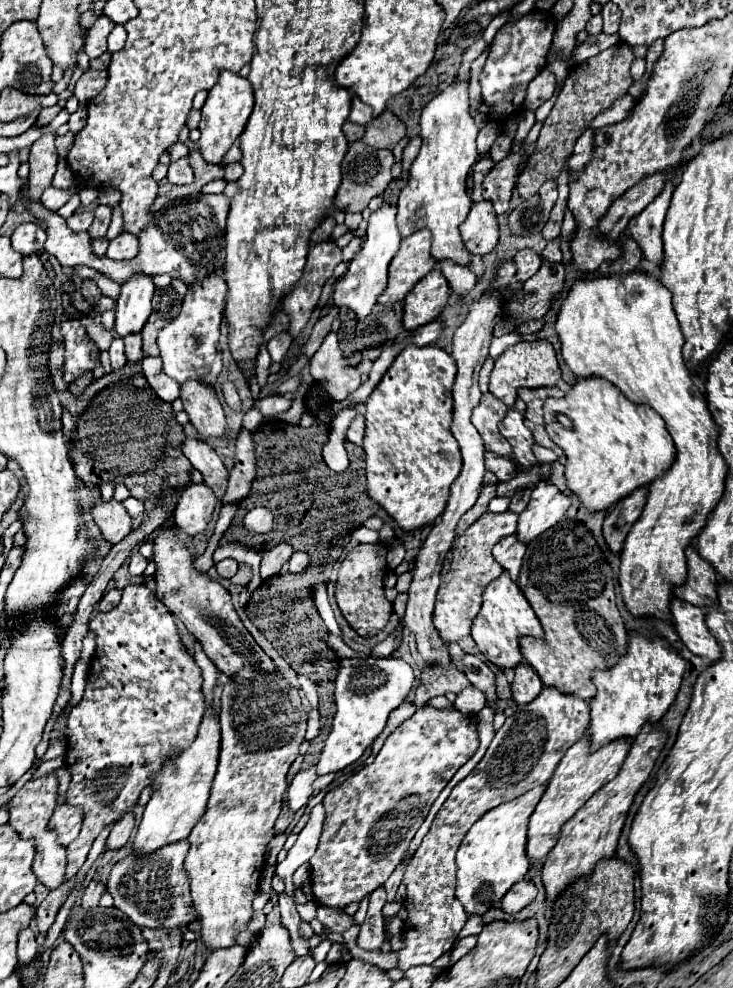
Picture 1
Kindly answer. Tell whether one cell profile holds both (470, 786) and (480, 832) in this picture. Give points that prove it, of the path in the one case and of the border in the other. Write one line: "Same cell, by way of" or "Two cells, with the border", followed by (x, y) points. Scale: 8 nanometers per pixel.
Two cells, with the border (457, 882), (455, 857), (468, 830), (487, 811), (493, 810), (496, 806), (514, 800), (514, 798), (522, 796), (522, 794), (527, 792)

